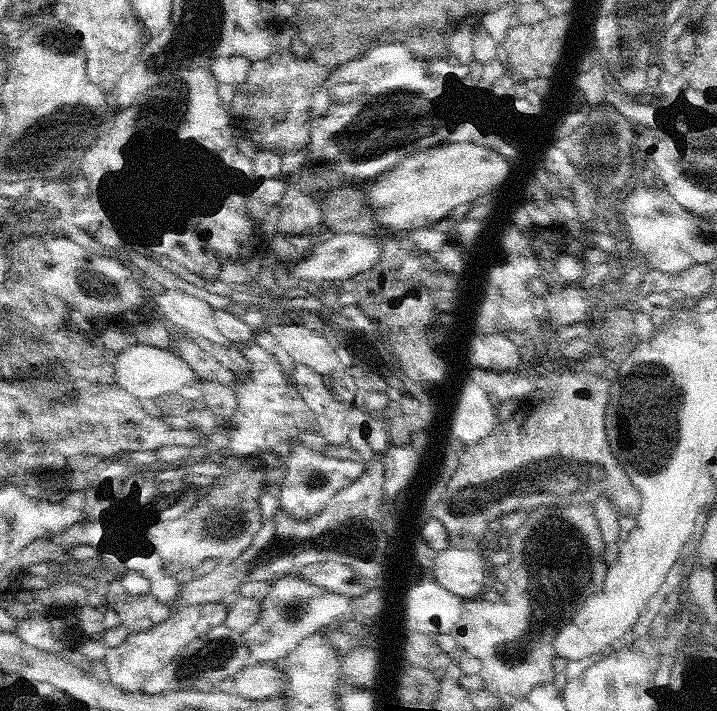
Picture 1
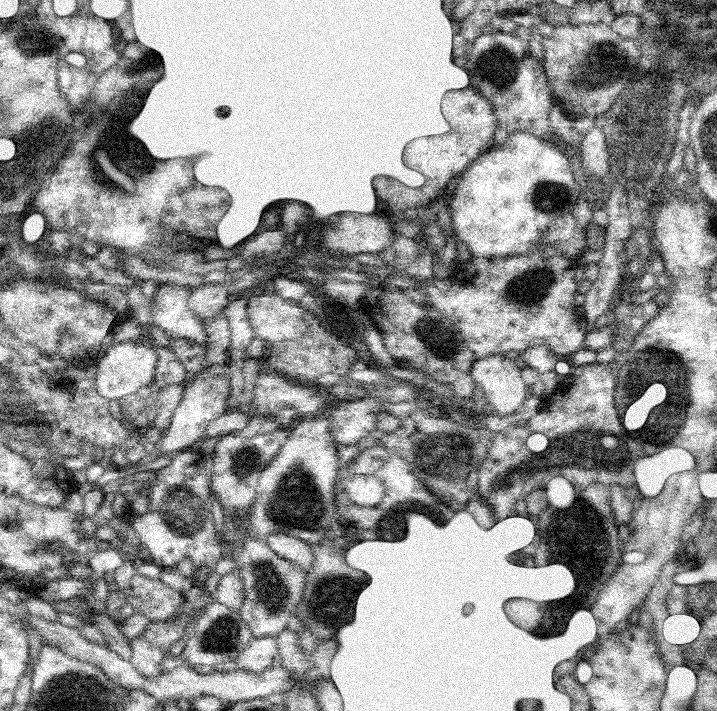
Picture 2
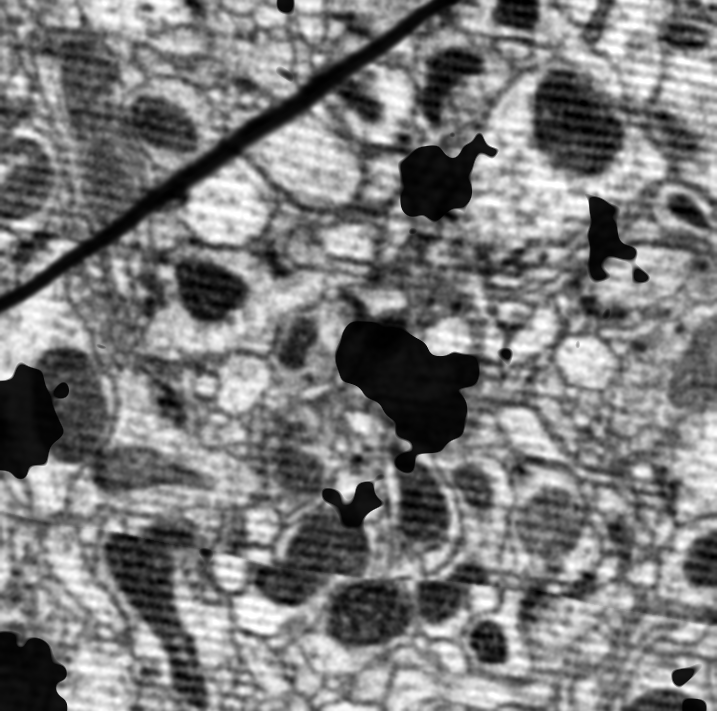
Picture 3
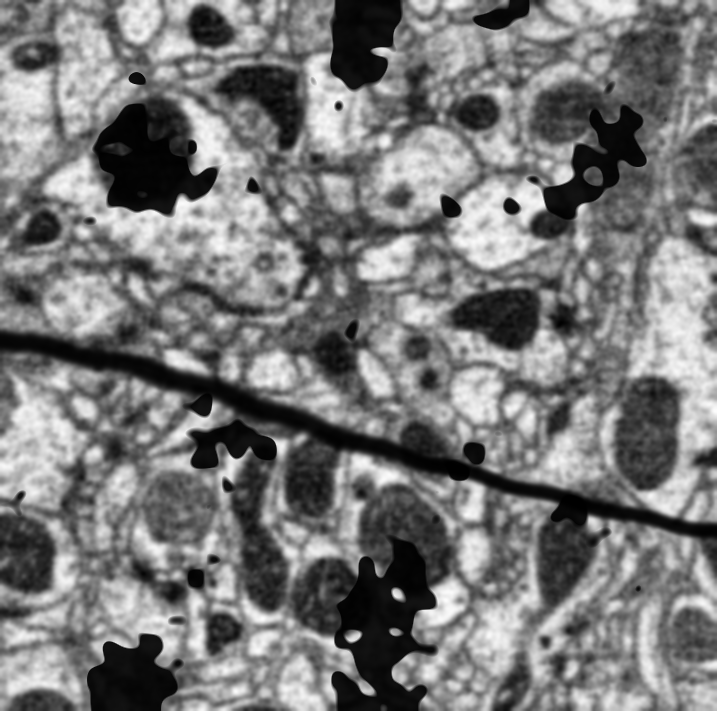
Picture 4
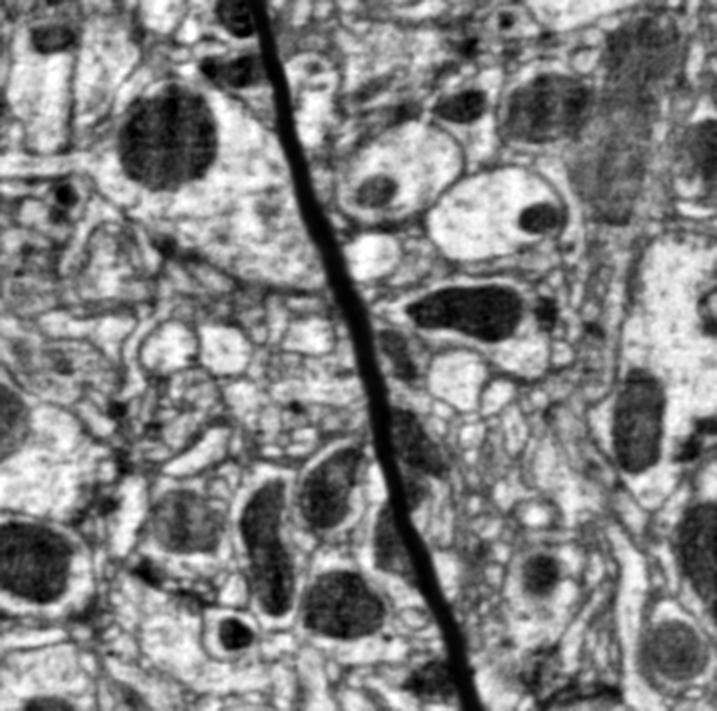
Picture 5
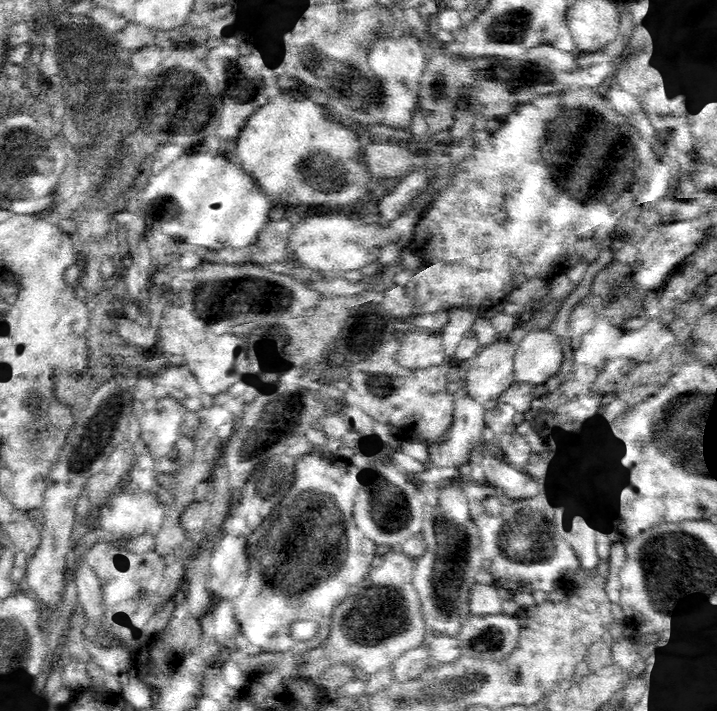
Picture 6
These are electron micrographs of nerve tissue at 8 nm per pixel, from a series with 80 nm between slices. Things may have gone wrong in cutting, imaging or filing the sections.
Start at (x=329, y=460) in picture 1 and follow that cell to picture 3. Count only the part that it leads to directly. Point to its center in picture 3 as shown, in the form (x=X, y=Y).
(x=436, y=587)

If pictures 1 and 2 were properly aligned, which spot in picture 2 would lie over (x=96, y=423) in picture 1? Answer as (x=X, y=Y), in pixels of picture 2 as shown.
(x=75, y=432)

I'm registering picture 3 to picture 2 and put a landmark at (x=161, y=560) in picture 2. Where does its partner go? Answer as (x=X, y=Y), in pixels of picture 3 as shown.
(x=581, y=575)

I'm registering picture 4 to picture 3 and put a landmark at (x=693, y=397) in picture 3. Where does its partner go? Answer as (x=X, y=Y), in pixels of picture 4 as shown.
(x=39, y=374)

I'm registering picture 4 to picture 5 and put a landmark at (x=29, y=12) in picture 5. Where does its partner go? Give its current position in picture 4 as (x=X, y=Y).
(x=10, y=27)

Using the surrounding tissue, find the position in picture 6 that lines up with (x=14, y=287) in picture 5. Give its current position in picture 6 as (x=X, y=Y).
(x=691, y=305)

